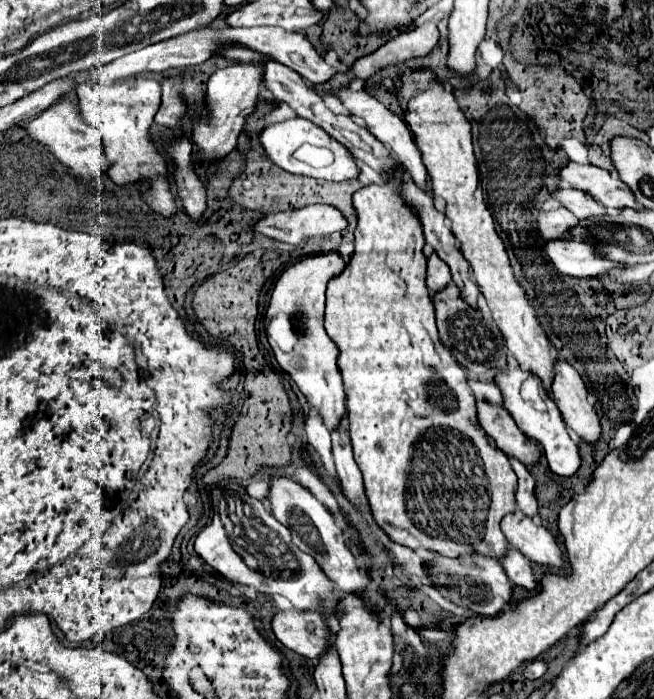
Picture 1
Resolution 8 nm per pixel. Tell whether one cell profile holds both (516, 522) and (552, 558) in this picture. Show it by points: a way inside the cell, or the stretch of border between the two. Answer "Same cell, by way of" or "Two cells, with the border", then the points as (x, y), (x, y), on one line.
Same cell, by way of (517, 528), (552, 557)

